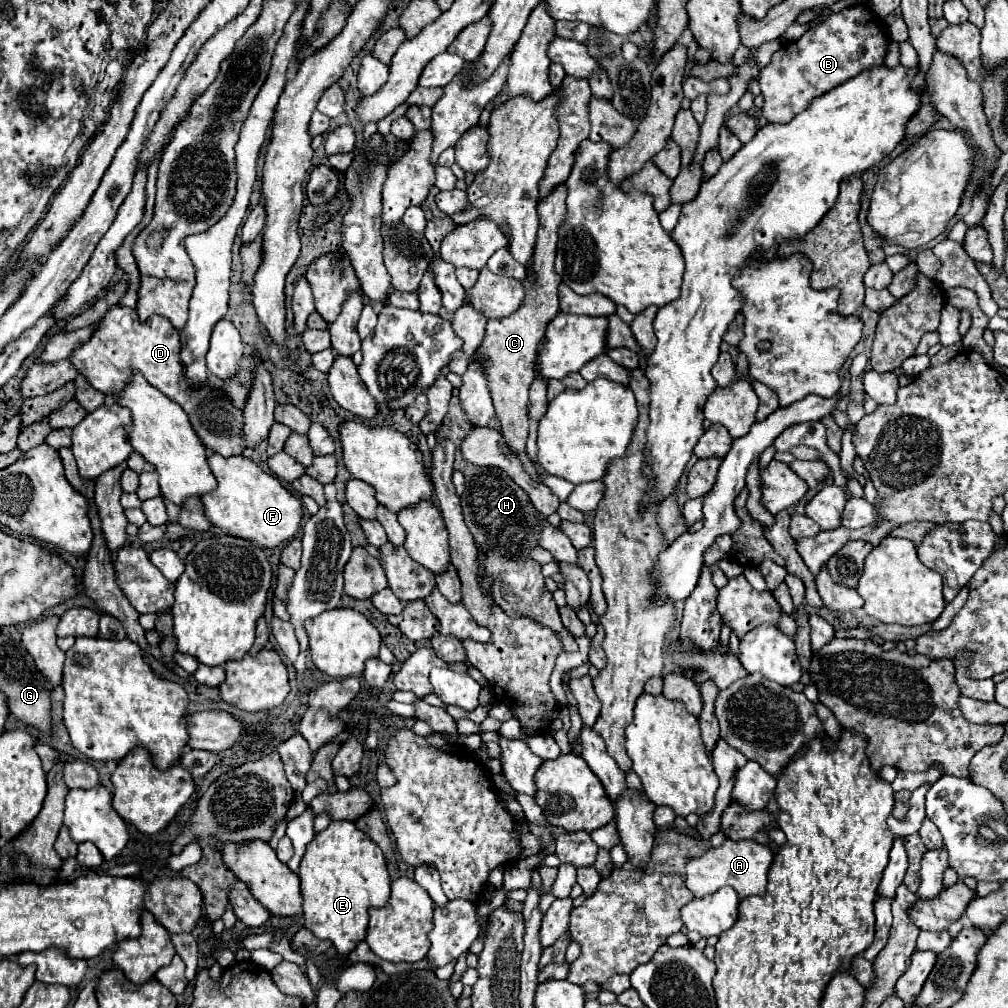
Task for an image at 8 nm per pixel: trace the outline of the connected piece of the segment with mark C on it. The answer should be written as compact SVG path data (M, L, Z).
M559 184L555 186L547 198L543 198L537 206L541 228L537 232L537 244L535 244L535 268L537 268L537 282L535 292L531 292L531 284L523 282L527 288L527 300L523 300L523 308L519 312L513 312L507 318L497 318L487 322L487 334L477 352L483 352L491 358L489 364L489 380L491 380L491 396L497 416L501 418L501 432L513 452L519 454L523 464L527 466L527 472L531 478L539 480L539 474L535 472L533 464L529 462L525 454L525 440L527 440L527 404L529 404L529 386L535 380L533 376L533 362L537 358L537 344L543 338L545 324L553 320L553 316L559 312L559 300L557 300L557 288L561 284L559 274L555 272L555 254L557 254L557 238L559 228L563 226L567 218L567 186Z

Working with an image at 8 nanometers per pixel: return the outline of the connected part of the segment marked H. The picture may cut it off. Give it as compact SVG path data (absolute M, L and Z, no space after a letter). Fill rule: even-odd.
M453 396L449 402L447 420L443 420L441 428L435 432L437 440L449 440L457 446L455 454L455 470L461 470L465 474L465 492L461 494L461 506L463 506L463 518L473 534L477 548L483 552L483 566L493 580L491 596L497 600L499 606L511 616L529 616L533 620L539 620L541 624L547 624L549 628L555 628L563 636L563 650L575 652L577 642L571 632L565 630L561 624L557 604L553 600L553 594L545 588L545 578L541 574L541 566L529 556L535 546L539 546L541 536L541 522L539 522L539 510L531 504L527 492L519 488L505 472L499 468L483 468L467 462L461 454L461 442L475 426L467 420L459 398ZM497 580L503 586L505 592L497 592Z

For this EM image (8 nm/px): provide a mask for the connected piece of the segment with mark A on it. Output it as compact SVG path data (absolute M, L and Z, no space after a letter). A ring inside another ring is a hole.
M725 840L721 848L711 848L707 854L701 858L693 858L687 862L687 888L697 896L703 898L711 892L717 892L723 886L731 886L737 890L739 898L747 896L763 896L767 892L767 872L773 860L771 848L757 844L753 840L743 840L743 842L733 842Z

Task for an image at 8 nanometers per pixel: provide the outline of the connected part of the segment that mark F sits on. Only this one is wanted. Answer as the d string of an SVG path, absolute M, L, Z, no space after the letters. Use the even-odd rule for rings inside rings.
M213 454L209 458L213 476L217 478L217 492L203 496L207 518L213 526L221 528L229 536L257 542L261 548L277 548L295 538L303 520L303 504L293 496L277 476L267 474L247 456L223 458Z

